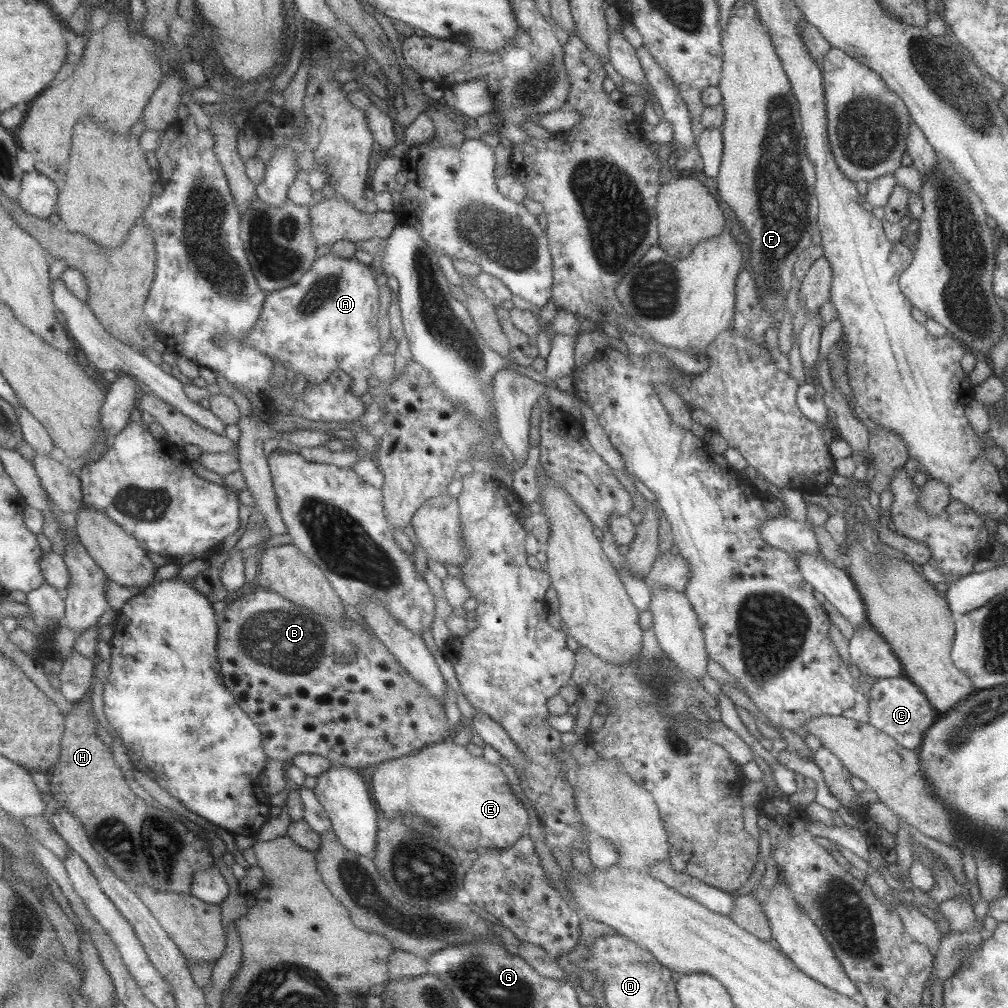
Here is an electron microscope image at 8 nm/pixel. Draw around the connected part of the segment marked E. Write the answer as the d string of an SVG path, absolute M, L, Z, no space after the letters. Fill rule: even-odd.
M450 738L377 763L371 778L371 790L375 804L386 818L400 818L408 830L448 844L455 850L510 847L528 828L527 813L511 792L510 784L498 765L486 762L482 756L469 754L466 747L453 743Z

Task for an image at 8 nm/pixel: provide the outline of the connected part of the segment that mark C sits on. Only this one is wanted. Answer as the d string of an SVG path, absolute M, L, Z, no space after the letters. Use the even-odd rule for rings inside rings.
M904 676L881 678L870 687L866 721L897 741L903 748L917 750L927 730L939 713L929 705L925 695Z

